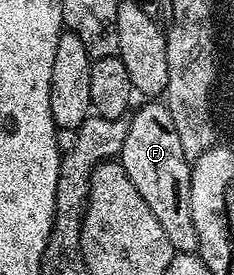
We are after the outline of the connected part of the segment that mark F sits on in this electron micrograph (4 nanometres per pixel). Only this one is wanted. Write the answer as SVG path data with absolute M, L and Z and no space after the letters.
M145 102L135 112L129 116L129 129L119 162L123 170L127 170L127 178L131 178L143 202L147 202L151 214L155 214L159 226L163 226L174 253L196 253L199 234L195 234L195 222L191 222L191 161L183 154L175 121L161 102Z

